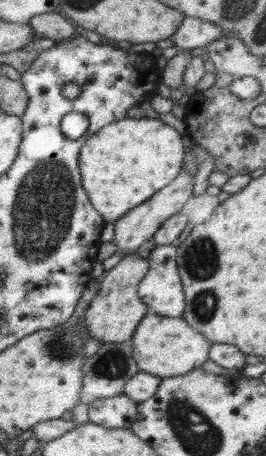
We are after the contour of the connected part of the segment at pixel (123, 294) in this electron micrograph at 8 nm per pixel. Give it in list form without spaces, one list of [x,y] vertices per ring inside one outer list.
[[[134,253],[125,255],[117,266],[110,271],[106,271],[105,279],[101,281],[101,289],[97,296],[91,301],[86,311],[85,321],[81,323],[81,328],[87,334],[87,340],[97,339],[105,342],[121,343],[132,339],[139,323],[149,311],[147,305],[138,295],[139,284],[150,271],[147,258],[137,256]]]

